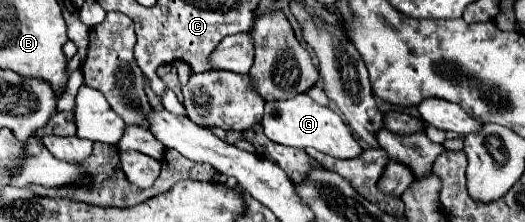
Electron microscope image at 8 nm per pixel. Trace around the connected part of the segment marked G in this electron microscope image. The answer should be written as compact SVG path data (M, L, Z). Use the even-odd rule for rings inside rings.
M299 94L289 100L267 102L261 126L263 126L263 132L267 134L267 138L277 144L285 144L285 146L301 148L301 150L311 146L323 154L329 154L329 156L335 156L341 160L355 158L361 154L361 146L357 144L351 128L347 128L347 124L341 120L341 116L335 114L331 108L317 104L307 94Z

